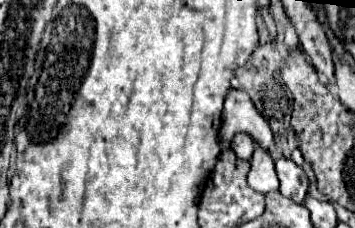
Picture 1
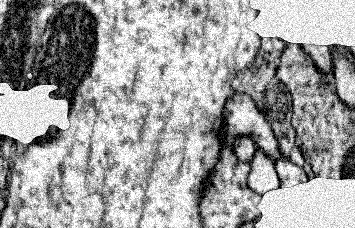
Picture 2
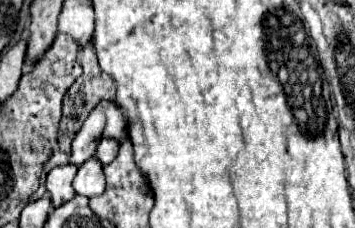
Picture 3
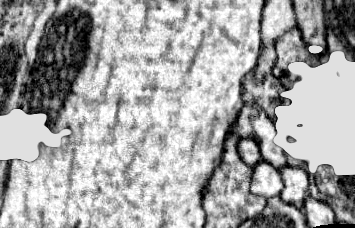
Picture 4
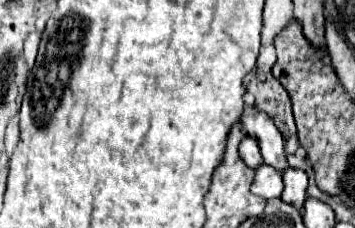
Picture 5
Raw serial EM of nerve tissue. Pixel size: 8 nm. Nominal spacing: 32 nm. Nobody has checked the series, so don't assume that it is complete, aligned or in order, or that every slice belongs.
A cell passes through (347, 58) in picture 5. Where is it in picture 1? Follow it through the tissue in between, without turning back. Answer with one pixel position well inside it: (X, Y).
(352, 96)

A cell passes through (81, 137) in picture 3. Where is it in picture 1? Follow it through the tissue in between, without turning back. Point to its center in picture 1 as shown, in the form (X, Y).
(240, 116)

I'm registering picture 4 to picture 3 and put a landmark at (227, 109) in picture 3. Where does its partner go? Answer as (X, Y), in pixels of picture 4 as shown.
(127, 109)

